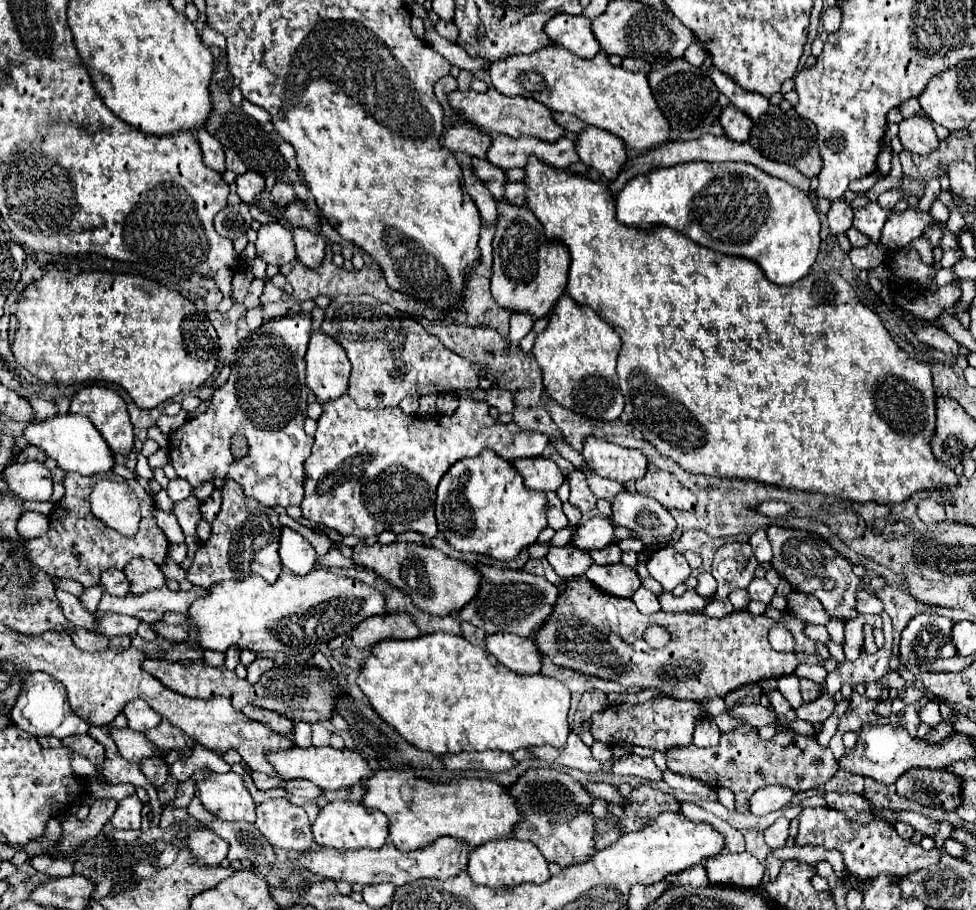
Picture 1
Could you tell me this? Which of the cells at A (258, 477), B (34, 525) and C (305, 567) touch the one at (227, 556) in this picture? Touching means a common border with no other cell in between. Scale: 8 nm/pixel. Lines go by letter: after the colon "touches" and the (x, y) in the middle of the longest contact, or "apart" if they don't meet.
A: touches (245, 495)
B: apart
C: touches (278, 548)

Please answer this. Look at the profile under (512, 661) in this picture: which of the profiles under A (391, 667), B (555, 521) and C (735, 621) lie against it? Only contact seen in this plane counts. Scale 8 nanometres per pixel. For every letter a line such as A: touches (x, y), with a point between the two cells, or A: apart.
A: touches (507, 667)
B: apart
C: touches (538, 648)

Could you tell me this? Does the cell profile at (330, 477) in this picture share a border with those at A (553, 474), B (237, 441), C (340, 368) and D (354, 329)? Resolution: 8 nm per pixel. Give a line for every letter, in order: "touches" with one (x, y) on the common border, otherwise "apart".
A: touches (526, 457)
B: apart
C: touches (333, 399)
D: touches (366, 408)

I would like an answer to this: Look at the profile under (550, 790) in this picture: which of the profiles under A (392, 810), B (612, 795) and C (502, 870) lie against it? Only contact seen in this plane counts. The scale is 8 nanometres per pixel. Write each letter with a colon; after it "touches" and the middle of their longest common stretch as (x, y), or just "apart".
A: touches (517, 808)
B: touches (588, 793)
C: touches (534, 845)

